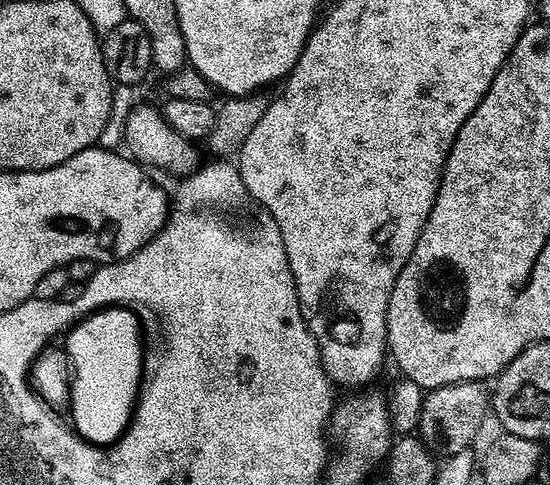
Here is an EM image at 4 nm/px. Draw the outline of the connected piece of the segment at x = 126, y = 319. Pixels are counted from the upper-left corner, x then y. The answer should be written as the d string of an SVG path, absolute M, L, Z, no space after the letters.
M126 306L96 310L72 326L65 339L70 363L72 426L89 444L108 447L128 429L140 394L144 362L140 316Z

